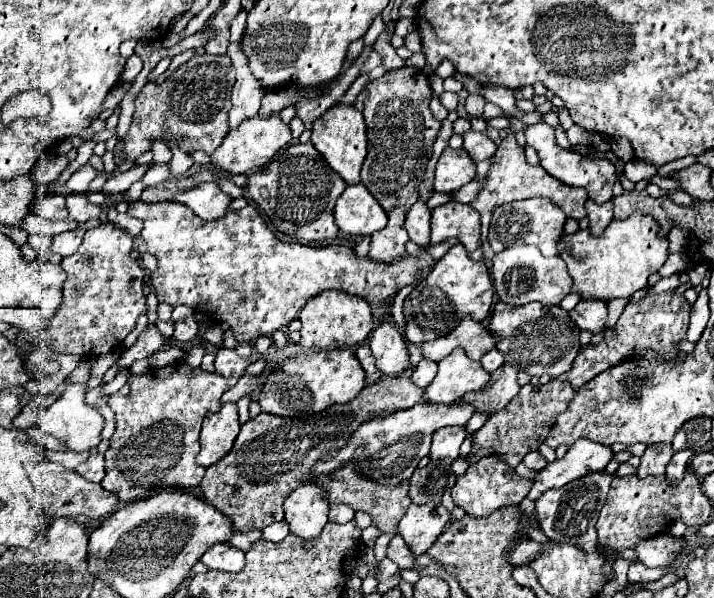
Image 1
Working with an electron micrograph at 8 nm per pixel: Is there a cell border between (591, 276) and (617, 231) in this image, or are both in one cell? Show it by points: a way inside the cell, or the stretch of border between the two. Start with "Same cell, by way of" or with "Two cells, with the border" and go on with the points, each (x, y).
Same cell, by way of (593, 276)

